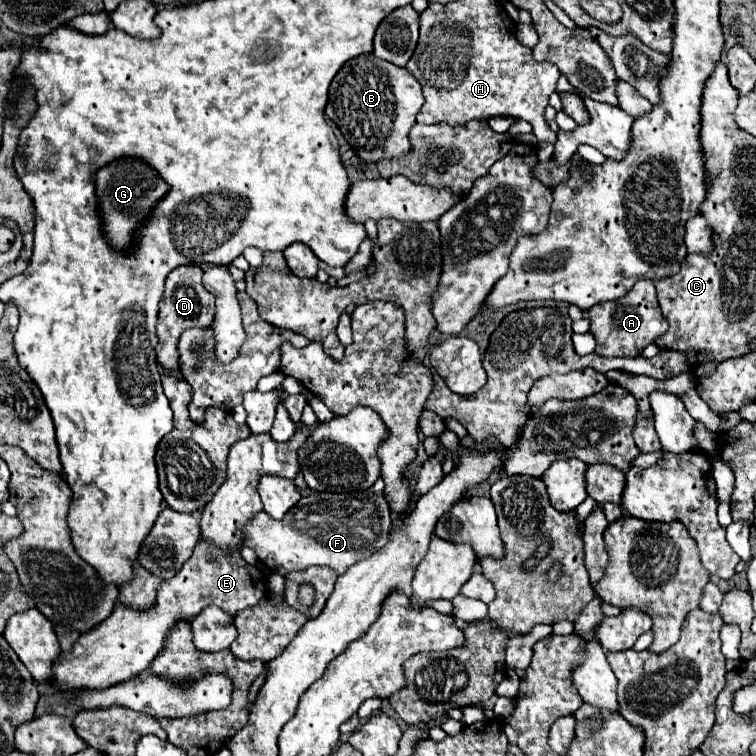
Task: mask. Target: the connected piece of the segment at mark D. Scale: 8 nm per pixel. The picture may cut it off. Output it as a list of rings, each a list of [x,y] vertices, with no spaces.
[[[179,266],[171,270],[165,282],[165,294],[159,302],[159,316],[157,316],[157,338],[159,346],[157,350],[157,360],[163,364],[167,370],[177,370],[179,368],[179,352],[177,352],[177,340],[183,330],[187,328],[207,328],[211,326],[215,316],[215,296],[209,294],[201,286],[201,268],[199,266]]]

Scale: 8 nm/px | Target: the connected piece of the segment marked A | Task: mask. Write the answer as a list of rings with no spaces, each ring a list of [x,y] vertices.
[[[637,280],[637,284],[619,300],[593,306],[589,312],[589,332],[595,336],[595,354],[599,356],[639,356],[639,352],[653,344],[655,338],[667,332],[667,322],[659,312],[657,292],[651,280]]]

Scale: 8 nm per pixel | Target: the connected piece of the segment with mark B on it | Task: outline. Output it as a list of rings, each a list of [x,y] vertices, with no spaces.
[[[361,54],[347,60],[335,74],[325,114],[339,126],[349,146],[365,162],[377,162],[381,156],[391,158],[409,152],[409,130],[423,102],[421,86],[409,70],[375,58],[375,54]]]

